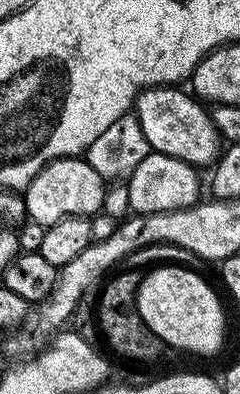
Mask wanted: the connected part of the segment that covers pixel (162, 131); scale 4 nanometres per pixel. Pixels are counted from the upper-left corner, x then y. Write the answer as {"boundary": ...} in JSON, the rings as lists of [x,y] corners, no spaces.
{"boundary":[[[176,85],[142,89],[135,103],[135,117],[143,136],[146,137],[150,151],[178,158],[194,168],[212,167],[223,149],[223,138],[217,133],[217,128],[210,118],[210,111],[192,93],[184,94]]]}

